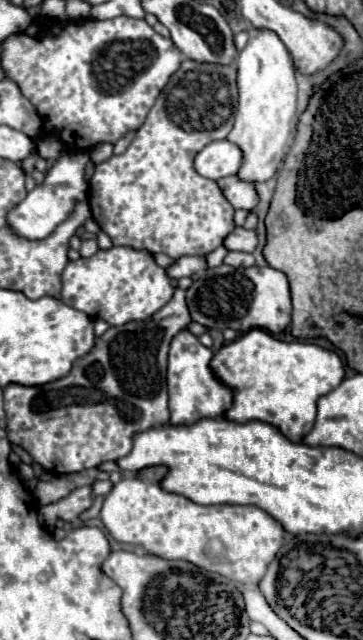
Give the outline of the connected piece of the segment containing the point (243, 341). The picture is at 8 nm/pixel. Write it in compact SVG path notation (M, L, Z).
M251 329L249 333L241 335L229 345L223 345L219 351L215 351L215 359L211 361L211 367L215 367L215 375L223 379L223 383L231 383L235 387L235 407L227 411L227 419L235 419L235 423L247 423L253 419L271 423L281 429L281 433L291 439L293 443L301 443L303 437L311 431L315 423L315 411L317 411L317 399L329 391L333 391L343 379L345 369L343 361L335 351L323 349L315 343L301 343L301 341L279 341L271 337L263 329Z

